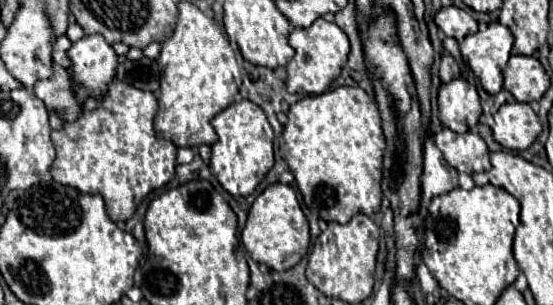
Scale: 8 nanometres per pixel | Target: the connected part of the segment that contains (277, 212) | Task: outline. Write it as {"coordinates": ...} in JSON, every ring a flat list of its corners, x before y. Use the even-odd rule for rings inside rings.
{"coordinates":[[281,182,267,186,249,210,247,226,241,232,241,240,251,258,259,264,267,264,271,270,283,272,299,264,299,260,309,250,309,222,297,202,295,190]]}

